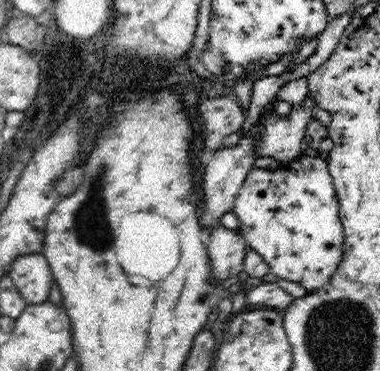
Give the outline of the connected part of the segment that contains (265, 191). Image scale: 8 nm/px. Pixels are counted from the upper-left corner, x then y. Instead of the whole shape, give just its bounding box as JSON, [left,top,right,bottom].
[232,155,345,294]

